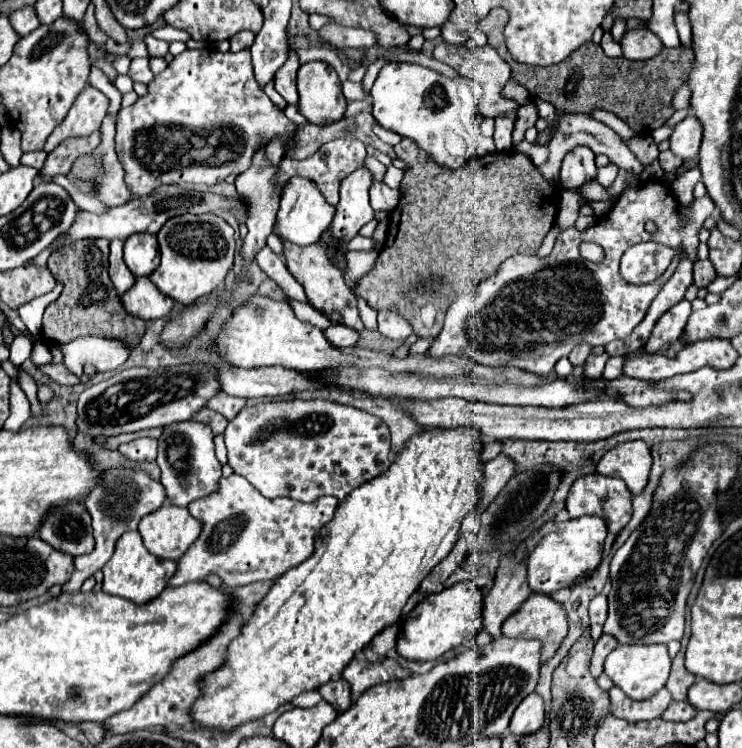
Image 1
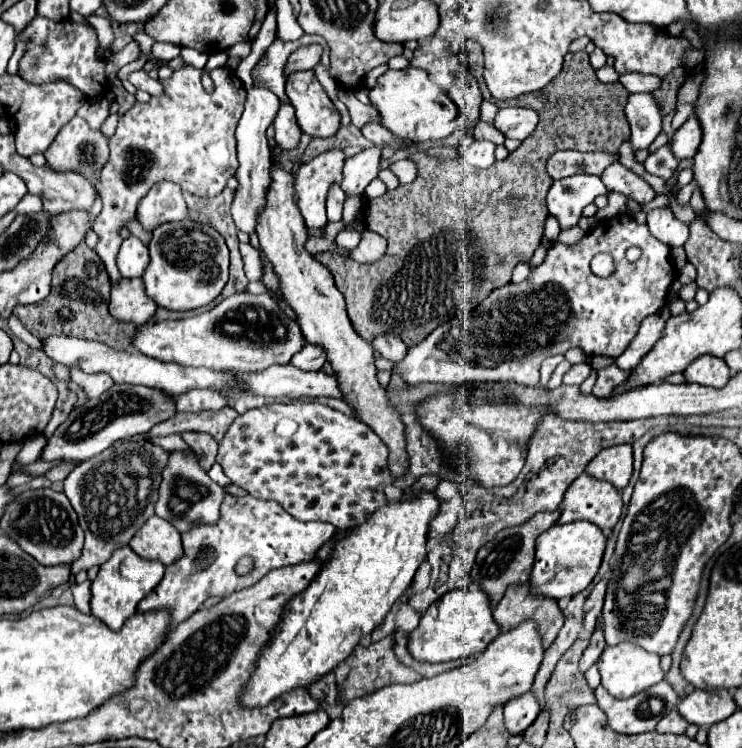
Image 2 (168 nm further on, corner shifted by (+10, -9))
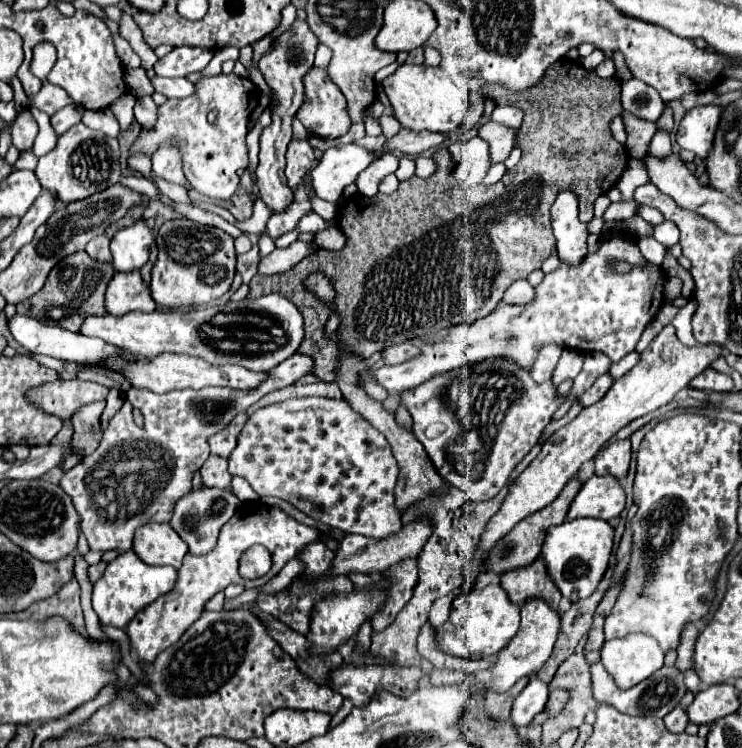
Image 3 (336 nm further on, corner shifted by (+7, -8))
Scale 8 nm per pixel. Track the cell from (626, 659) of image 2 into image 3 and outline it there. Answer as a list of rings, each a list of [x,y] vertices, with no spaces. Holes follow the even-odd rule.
[[[627,635],[625,639],[605,641],[601,663],[615,679],[619,689],[629,689],[663,667],[663,651],[647,635]]]

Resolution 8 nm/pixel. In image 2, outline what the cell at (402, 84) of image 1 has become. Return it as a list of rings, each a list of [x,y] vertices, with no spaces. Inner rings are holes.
[[[408,66],[404,70],[388,70],[378,78],[378,84],[370,90],[370,100],[380,112],[382,126],[394,136],[426,142],[442,140],[454,132],[454,118],[458,116],[456,104],[428,78],[428,72]]]

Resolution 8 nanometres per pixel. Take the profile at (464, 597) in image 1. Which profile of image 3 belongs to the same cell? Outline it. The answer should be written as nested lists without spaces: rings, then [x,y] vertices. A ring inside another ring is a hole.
[[[487,585],[485,589],[471,589],[469,593],[459,593],[449,611],[449,619],[435,627],[435,645],[439,651],[465,657],[465,659],[483,659],[493,657],[499,647],[509,643],[519,627],[519,607],[513,605],[501,585]]]

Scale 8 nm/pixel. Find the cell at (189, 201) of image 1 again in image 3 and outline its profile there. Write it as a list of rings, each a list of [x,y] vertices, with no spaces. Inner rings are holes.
[[[173,141],[165,143],[159,147],[159,151],[153,155],[153,173],[169,183],[177,183],[177,185],[187,185],[187,179],[183,177],[183,171],[181,171],[181,155],[175,147]]]

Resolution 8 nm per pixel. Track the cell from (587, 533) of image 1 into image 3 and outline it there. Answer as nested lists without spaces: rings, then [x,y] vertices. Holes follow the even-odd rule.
[[[587,517],[565,521],[561,525],[551,527],[545,535],[541,557],[561,595],[571,601],[579,601],[589,597],[597,589],[609,565],[611,549],[613,549],[613,527],[603,519]]]

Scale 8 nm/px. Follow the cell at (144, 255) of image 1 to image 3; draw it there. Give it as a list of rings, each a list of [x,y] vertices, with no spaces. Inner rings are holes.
[[[143,219],[135,225],[121,229],[111,239],[111,255],[115,271],[135,271],[141,269],[149,259],[149,245],[153,233],[145,227]]]

